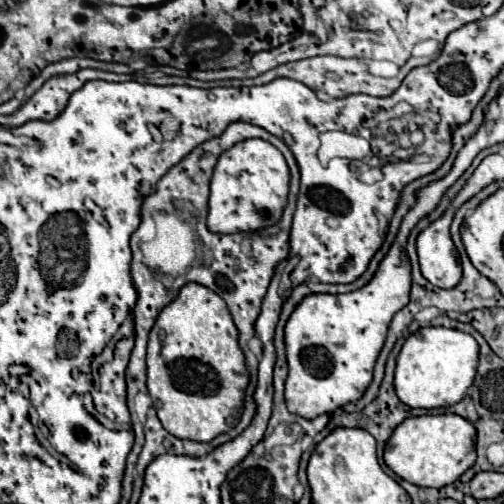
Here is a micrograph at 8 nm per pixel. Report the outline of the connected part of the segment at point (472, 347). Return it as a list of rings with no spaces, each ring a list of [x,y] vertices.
[[[446,327],[418,329],[406,339],[398,355],[394,375],[394,389],[398,399],[408,407],[422,407],[422,409],[456,405],[458,401],[464,399],[468,387],[474,383],[478,353],[480,347],[476,339],[464,331]]]

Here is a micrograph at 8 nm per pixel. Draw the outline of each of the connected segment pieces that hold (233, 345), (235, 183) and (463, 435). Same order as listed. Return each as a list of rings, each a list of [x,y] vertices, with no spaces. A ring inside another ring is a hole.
[[[188,283],[178,293],[178,299],[162,309],[154,323],[154,331],[150,331],[146,365],[152,407],[156,409],[166,431],[170,431],[174,437],[208,443],[238,425],[244,411],[244,391],[250,383],[250,375],[244,353],[238,347],[238,329],[230,317],[230,311],[224,299],[208,287]]]
[[[246,139],[236,143],[232,149],[224,151],[214,167],[214,175],[210,181],[210,213],[208,213],[208,231],[234,235],[234,233],[252,233],[260,229],[268,229],[276,225],[282,217],[282,211],[288,203],[288,185],[290,185],[290,171],[286,165],[284,155],[264,139]]]
[[[422,415],[400,423],[384,451],[386,465],[418,487],[446,487],[476,461],[476,429],[460,415]]]

